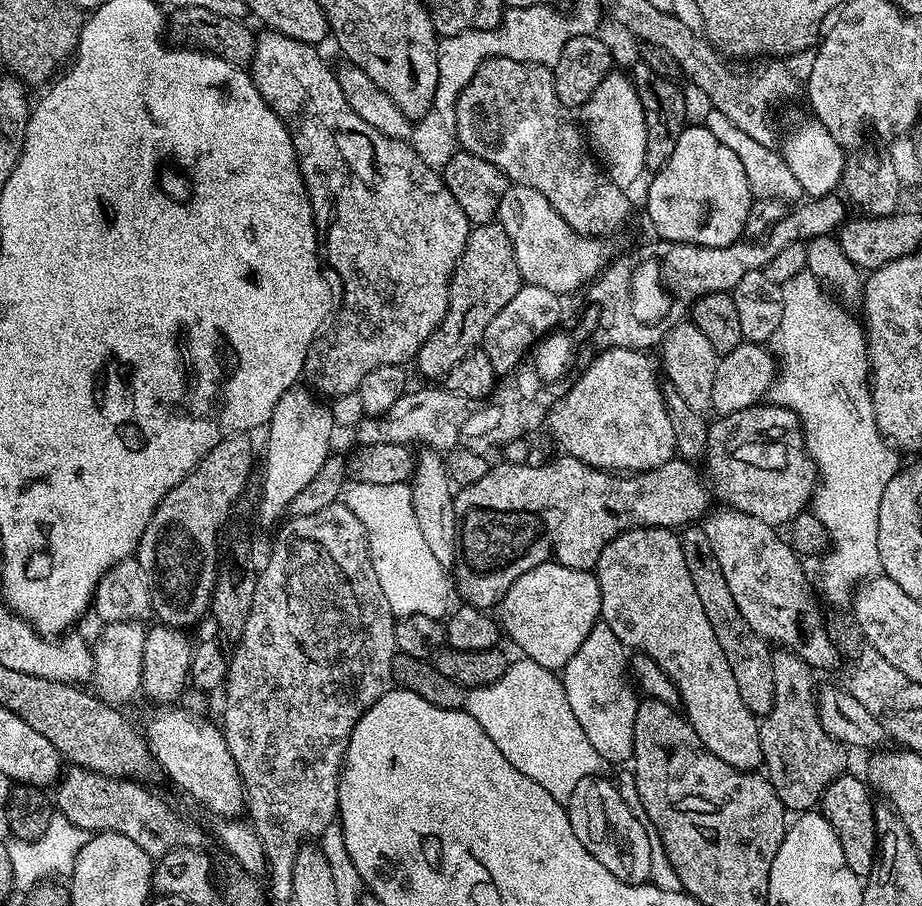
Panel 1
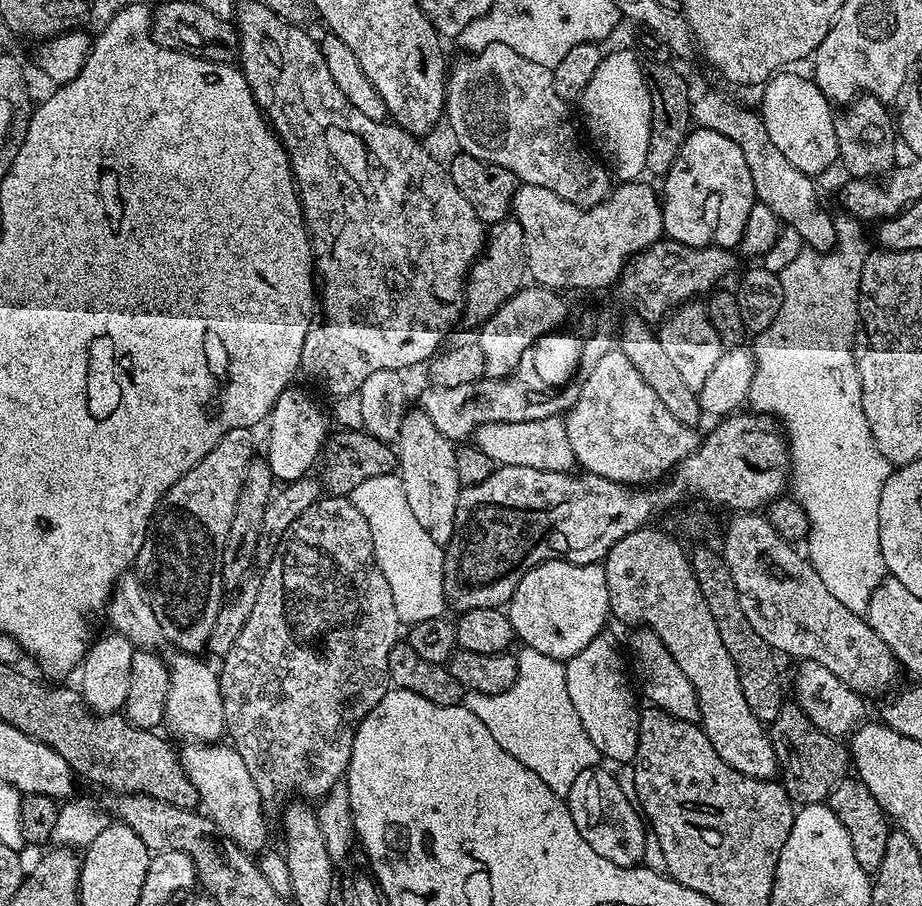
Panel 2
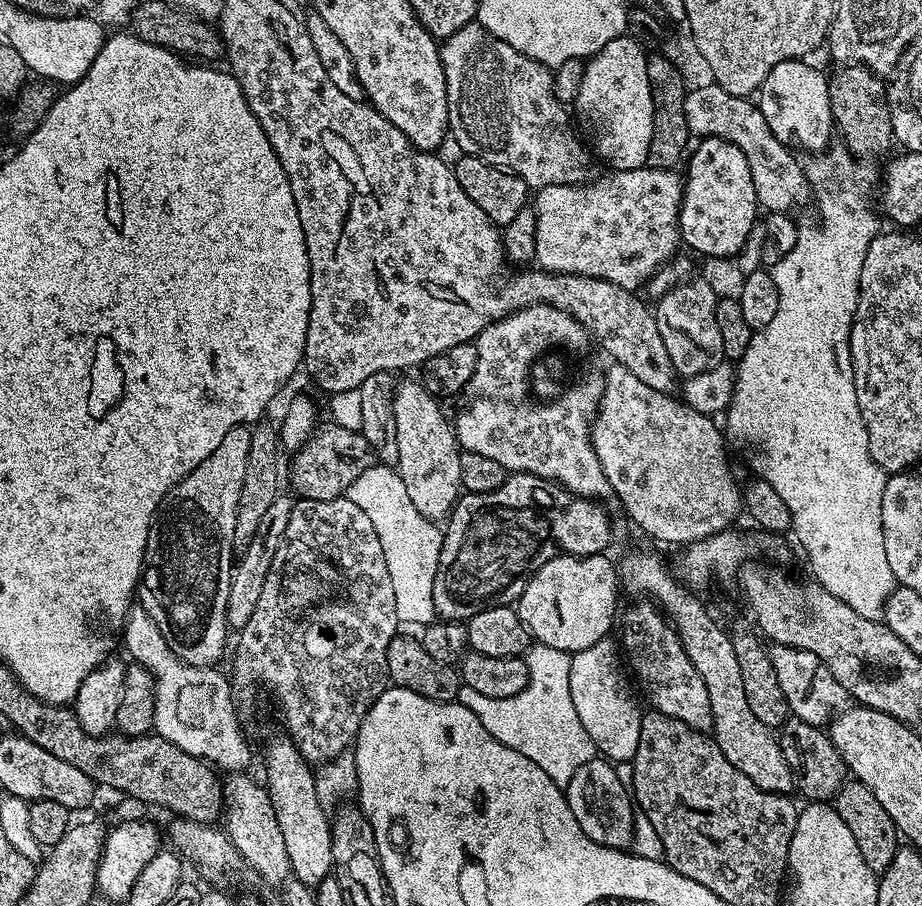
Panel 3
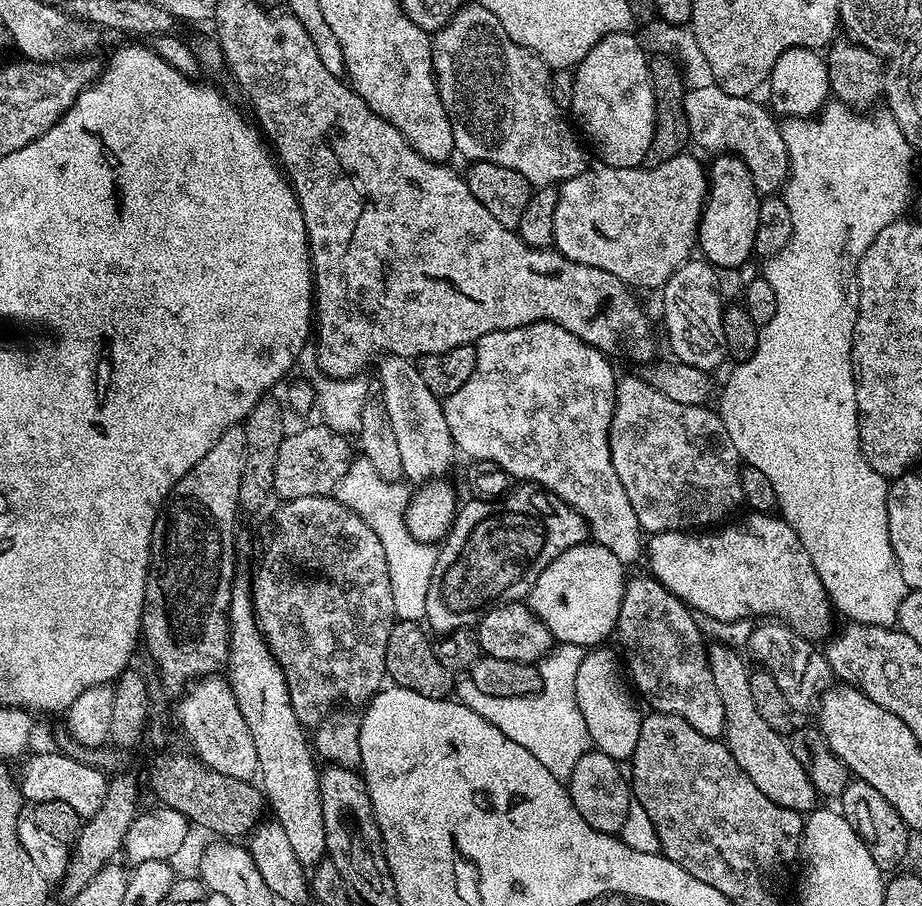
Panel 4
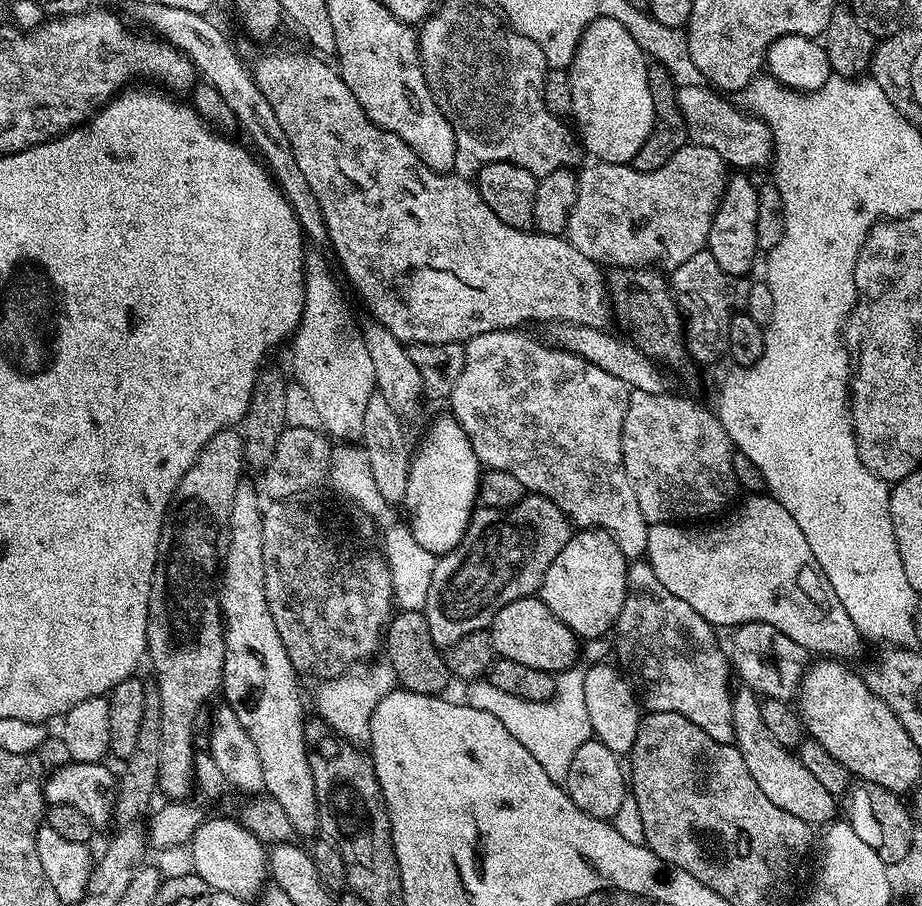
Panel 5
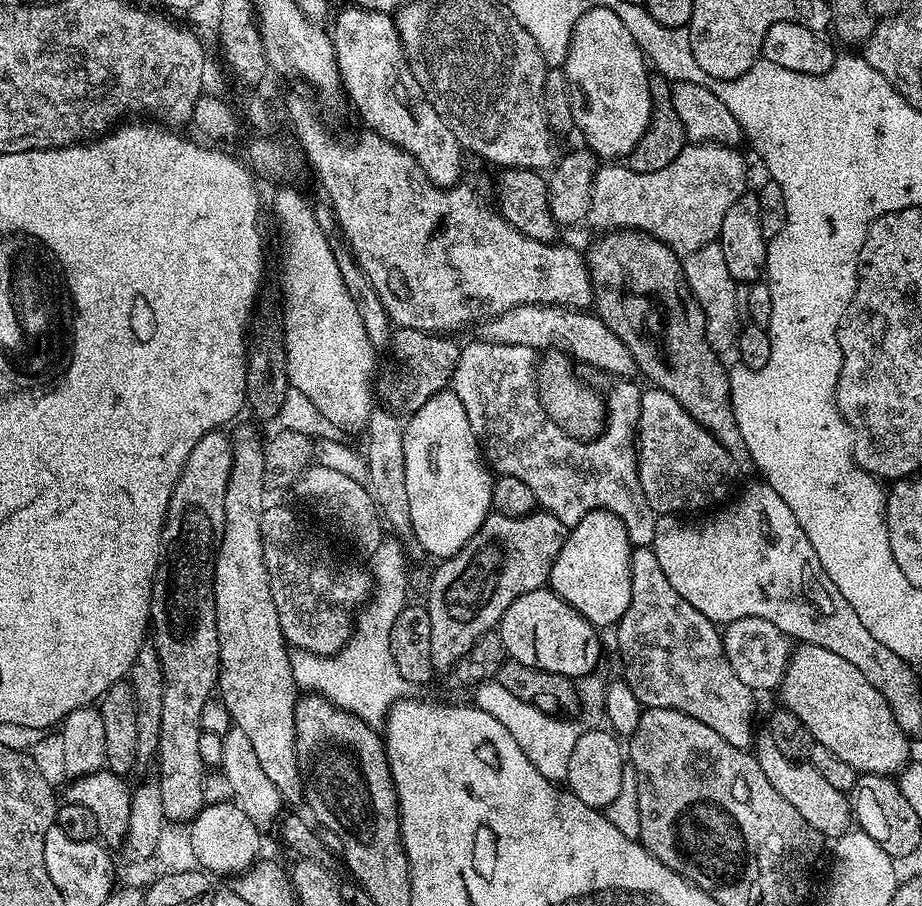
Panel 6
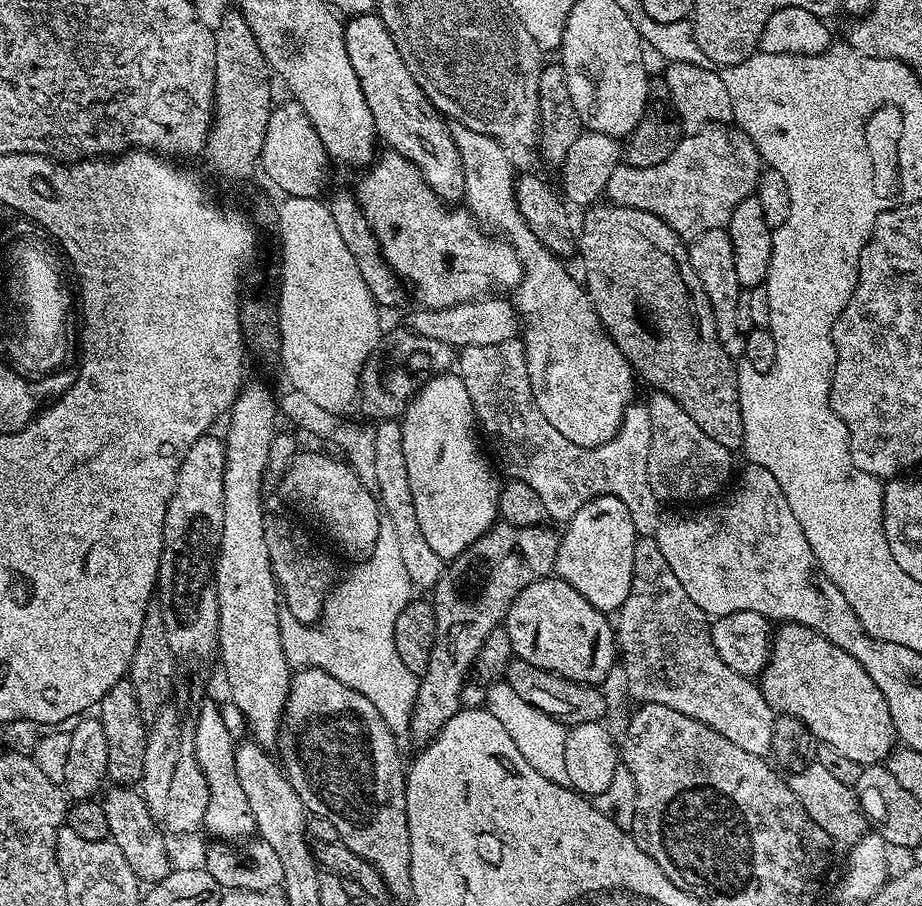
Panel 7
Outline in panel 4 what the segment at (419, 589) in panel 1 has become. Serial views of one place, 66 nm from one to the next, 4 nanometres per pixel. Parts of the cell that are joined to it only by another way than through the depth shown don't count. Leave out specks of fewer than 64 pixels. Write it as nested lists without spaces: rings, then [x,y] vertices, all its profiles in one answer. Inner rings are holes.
[[[363,458],[353,459],[346,474],[342,475],[342,480],[338,482],[334,495],[342,506],[354,510],[374,534],[378,534],[378,539],[382,542],[382,550],[386,550],[386,566],[390,570],[390,590],[394,594],[394,610],[396,611],[397,621],[415,620],[417,622],[424,620],[426,614],[426,594],[430,591],[430,578],[434,578],[434,562],[436,561],[437,549],[431,544],[423,544],[411,533],[404,520],[404,515],[408,509],[410,499],[409,489],[403,488],[403,483],[387,480],[378,474],[378,469],[368,460]]]

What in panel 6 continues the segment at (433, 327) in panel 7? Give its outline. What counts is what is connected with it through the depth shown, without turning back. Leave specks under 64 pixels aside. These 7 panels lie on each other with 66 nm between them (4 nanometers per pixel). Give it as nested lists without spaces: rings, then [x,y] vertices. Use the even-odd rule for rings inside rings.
[[[523,304],[506,310],[500,316],[483,321],[479,328],[479,339],[491,344],[530,346],[537,350],[559,350],[569,354],[574,360],[576,358],[594,368],[610,372],[616,376],[614,378],[632,378],[638,372],[634,354],[630,354],[626,342],[622,342],[622,338],[618,338],[618,334],[614,334],[610,326],[603,324],[599,316],[588,310],[573,310],[551,304]]]

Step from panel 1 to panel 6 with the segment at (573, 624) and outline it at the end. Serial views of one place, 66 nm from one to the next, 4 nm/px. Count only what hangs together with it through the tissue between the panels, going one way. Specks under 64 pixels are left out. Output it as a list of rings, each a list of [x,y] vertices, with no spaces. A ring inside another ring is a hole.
[[[605,508],[586,514],[569,531],[548,576],[553,592],[579,612],[597,630],[611,629],[619,624],[626,606],[630,606],[630,558],[634,545],[628,541],[628,531],[615,514]]]

